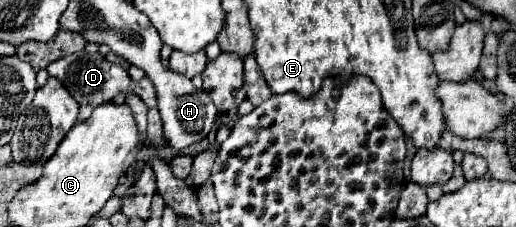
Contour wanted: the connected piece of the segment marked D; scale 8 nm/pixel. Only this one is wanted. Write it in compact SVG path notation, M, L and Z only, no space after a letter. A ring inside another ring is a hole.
M82 50L82 52L78 52L78 54L70 54L70 56L66 56L66 58L60 58L60 60L52 62L52 64L48 66L48 74L50 74L50 76L56 76L56 78L68 88L68 92L78 100L78 104L80 104L78 120L80 120L80 122L84 122L98 104L104 104L104 102L114 100L114 96L116 96L118 92L130 92L130 90L134 90L134 92L146 102L148 108L152 108L152 106L158 104L158 100L156 100L156 88L154 88L152 80L142 78L140 82L134 82L122 66L108 62L108 60L106 60L104 56L100 56L98 52L96 52L96 54L90 54L90 52Z

